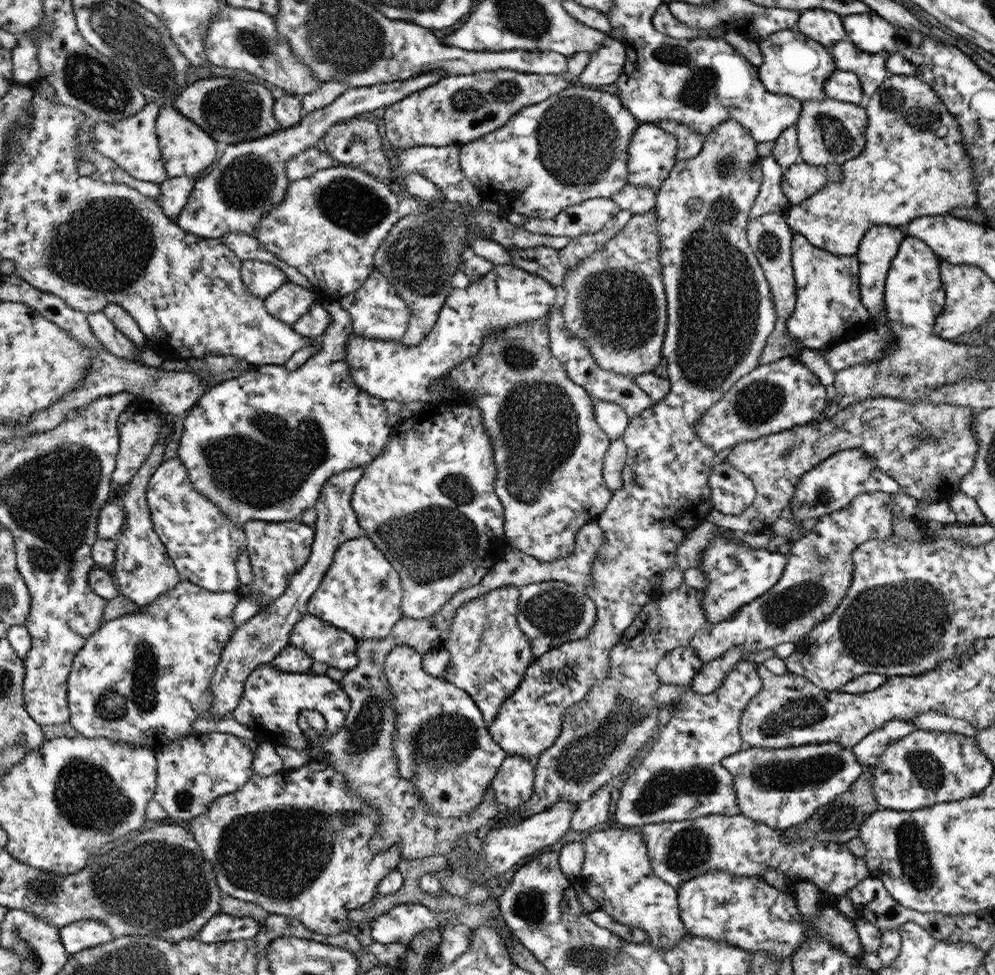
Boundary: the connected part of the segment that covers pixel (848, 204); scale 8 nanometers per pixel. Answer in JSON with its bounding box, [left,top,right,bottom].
[783,74,976,256]

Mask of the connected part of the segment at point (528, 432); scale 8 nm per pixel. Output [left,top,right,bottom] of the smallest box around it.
[423,320,613,562]

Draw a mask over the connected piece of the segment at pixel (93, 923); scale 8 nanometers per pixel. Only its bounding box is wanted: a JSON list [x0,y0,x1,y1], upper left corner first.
[58,919,113,954]

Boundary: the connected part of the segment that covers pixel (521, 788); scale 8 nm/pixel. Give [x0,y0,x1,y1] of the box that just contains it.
[490,754,534,810]

